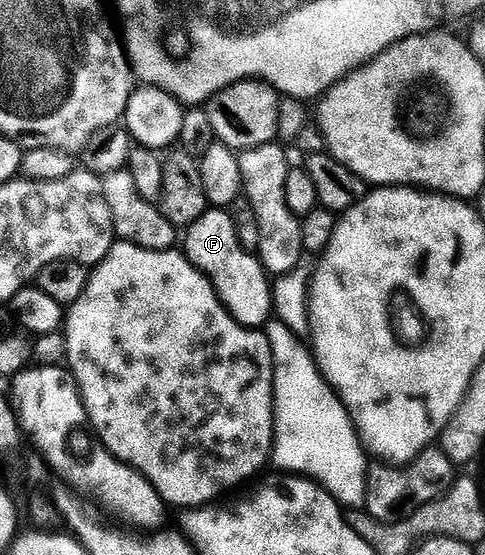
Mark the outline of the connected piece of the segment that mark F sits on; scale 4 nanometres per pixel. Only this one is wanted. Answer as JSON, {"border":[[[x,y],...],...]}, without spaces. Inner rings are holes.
{"border":[[[208,210],[200,218],[196,218],[196,222],[185,229],[184,251],[192,266],[196,266],[208,278],[220,302],[230,311],[230,317],[245,328],[258,330],[266,326],[262,324],[272,320],[272,280],[257,255],[241,246],[235,217],[230,217],[229,214],[226,210]]]}

